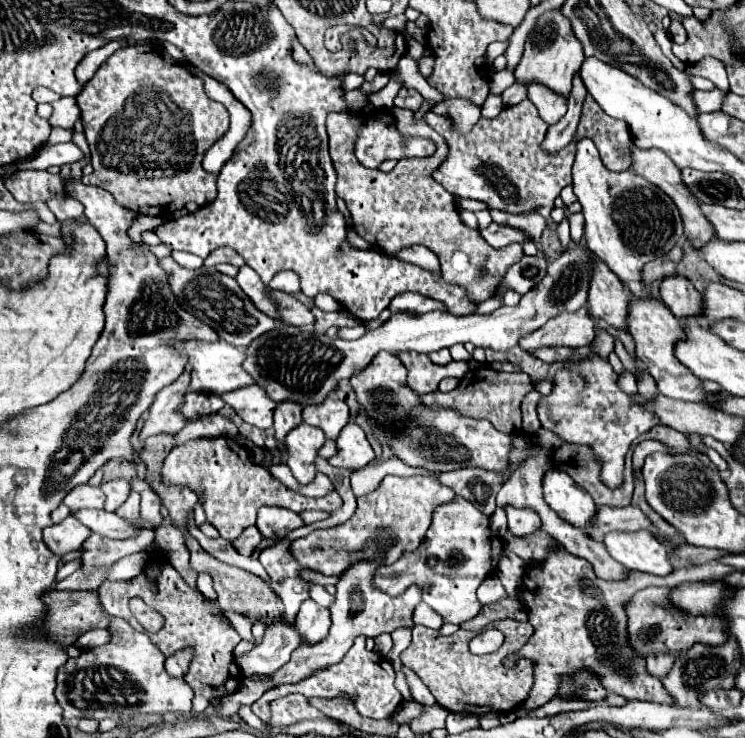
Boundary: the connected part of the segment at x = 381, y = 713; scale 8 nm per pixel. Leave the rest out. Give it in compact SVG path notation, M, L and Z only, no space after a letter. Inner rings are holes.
M358 636L354 646L346 652L346 658L338 664L332 664L330 668L322 668L318 672L314 672L314 676L308 676L306 680L300 680L298 684L282 684L278 688L268 690L260 700L256 700L252 704L252 712L262 718L264 722L268 722L270 712L268 712L268 704L270 700L288 696L288 694L304 694L306 698L318 696L318 698L336 698L340 694L356 694L356 708L362 716L368 718L386 718L386 710L396 710L396 706L402 702L402 694L398 692L396 684L396 672L390 664L390 660L378 652L368 652L366 650L366 638Z

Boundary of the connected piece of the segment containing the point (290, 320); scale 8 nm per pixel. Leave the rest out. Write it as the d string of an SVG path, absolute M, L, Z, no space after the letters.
M268 290L270 300L278 300L278 312L280 312L280 322L290 324L290 326L312 326L314 316L312 312L294 296L280 292L280 290Z

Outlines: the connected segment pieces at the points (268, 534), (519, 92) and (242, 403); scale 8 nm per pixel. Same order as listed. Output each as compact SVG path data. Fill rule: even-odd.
M266 506L258 510L256 526L264 534L264 538L284 538L286 532L304 526L304 522L296 512L290 512L288 508Z
M512 84L510 88L506 88L504 92L502 92L502 102L504 102L504 106L512 106L512 104L516 104L518 100L524 100L526 98L526 88L522 86L522 84Z
M252 384L250 388L238 388L234 392L224 392L220 398L228 406L232 406L244 422L262 430L272 428L272 414L276 402L272 402L266 396L264 388L260 388L258 384Z

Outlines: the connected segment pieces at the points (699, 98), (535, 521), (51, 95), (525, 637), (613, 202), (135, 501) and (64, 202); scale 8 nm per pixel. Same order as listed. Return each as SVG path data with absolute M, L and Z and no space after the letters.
M718 88L712 92L696 92L696 106L700 112L722 110L726 96L728 96L728 90L718 90Z
M506 506L504 508L508 514L508 528L512 534L516 536L524 536L524 534L532 534L534 530L540 528L540 518L534 510L528 508L514 508L514 506Z
M36 88L34 94L32 94L32 98L34 98L36 102L56 102L56 100L60 98L60 94L52 92L50 88Z
M506 618L506 620L496 620L492 622L492 628L498 628L504 636L506 636L506 642L492 654L486 654L486 656L474 656L468 648L468 642L474 638L474 632L466 632L466 630L458 630L456 634L452 636L438 636L436 630L430 630L426 626L414 626L412 628L412 644L400 654L400 660L404 666L408 666L410 670L414 670L420 680L426 684L426 688L434 694L434 698L438 700L438 704L442 708L448 708L450 712L460 712L460 714L478 714L480 710L494 710L494 712L510 712L514 710L520 702L526 700L530 688L532 688L532 682L534 682L534 674L532 674L532 662L526 660L526 658L520 658L516 662L516 666L512 668L506 668L502 664L502 660L514 652L518 652L532 636L532 624L530 622L518 622L518 620L512 620L512 618Z
M590 138L576 140L576 162L572 174L574 194L582 204L582 214L586 218L584 236L590 252L604 260L608 268L628 284L634 296L650 296L652 292L640 282L640 270L646 262L666 256L680 242L684 226L678 206L674 206L670 196L642 176L630 170L610 172L602 164Z
M132 488L128 500L122 504L122 508L118 508L116 514L122 516L122 518L136 518L136 516L140 516L140 492Z
M68 196L52 198L52 200L48 200L46 204L48 204L48 208L56 214L56 218L58 218L60 222L64 222L64 220L72 220L72 218L76 220L76 218L82 218L82 214L84 214L82 204L80 204L78 200L68 198Z

